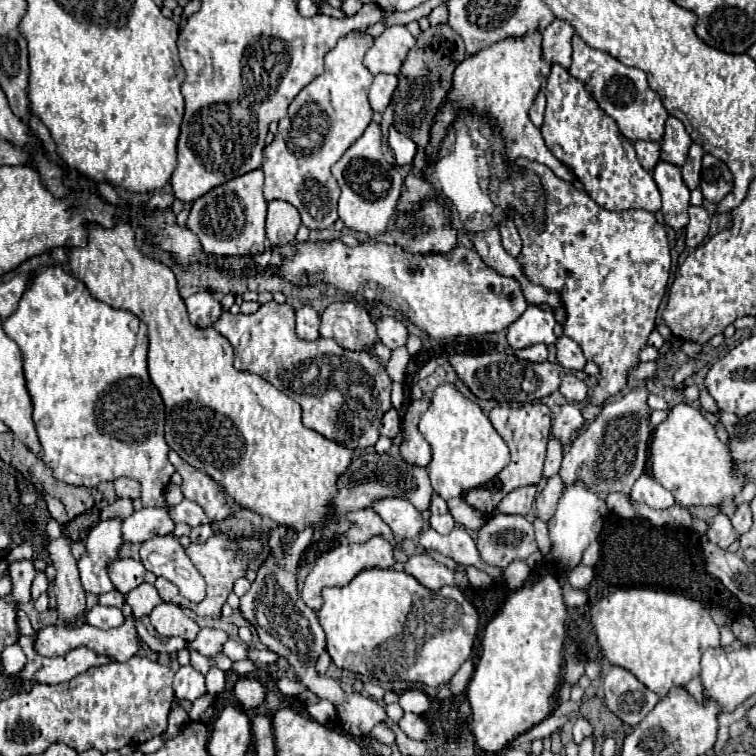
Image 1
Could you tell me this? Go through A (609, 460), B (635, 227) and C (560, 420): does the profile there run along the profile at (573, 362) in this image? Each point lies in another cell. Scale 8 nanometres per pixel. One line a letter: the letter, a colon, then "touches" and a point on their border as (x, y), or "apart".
A: apart
B: touches (577, 344)
C: apart

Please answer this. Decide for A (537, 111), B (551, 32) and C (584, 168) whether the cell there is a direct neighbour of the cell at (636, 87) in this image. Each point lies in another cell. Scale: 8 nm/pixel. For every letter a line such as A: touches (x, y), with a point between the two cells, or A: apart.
A: apart
B: touches (572, 51)
C: touches (601, 106)

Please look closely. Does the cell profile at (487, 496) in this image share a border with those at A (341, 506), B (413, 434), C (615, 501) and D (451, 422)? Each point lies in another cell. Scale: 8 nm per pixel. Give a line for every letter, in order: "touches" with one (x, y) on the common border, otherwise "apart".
A: apart
B: apart
C: apart
D: touches (473, 488)

